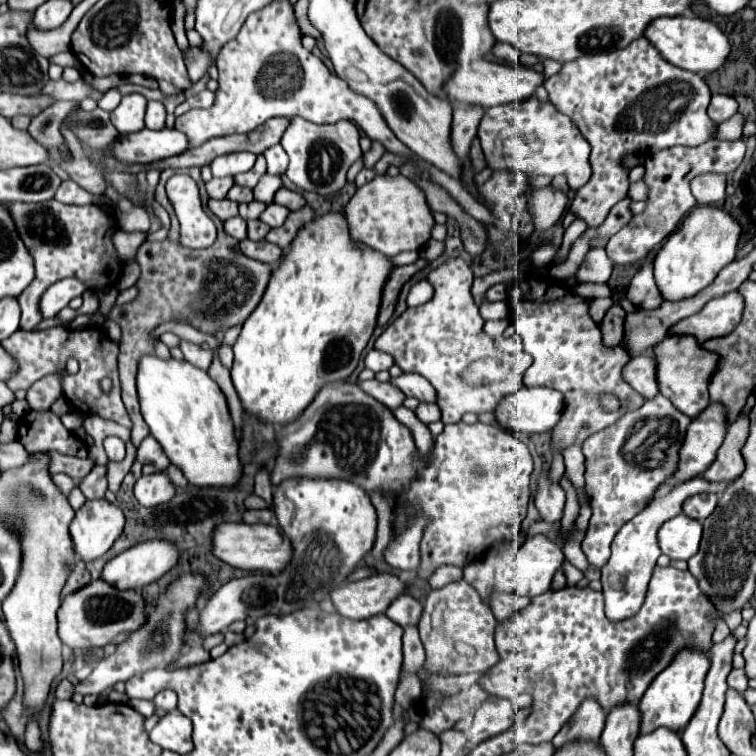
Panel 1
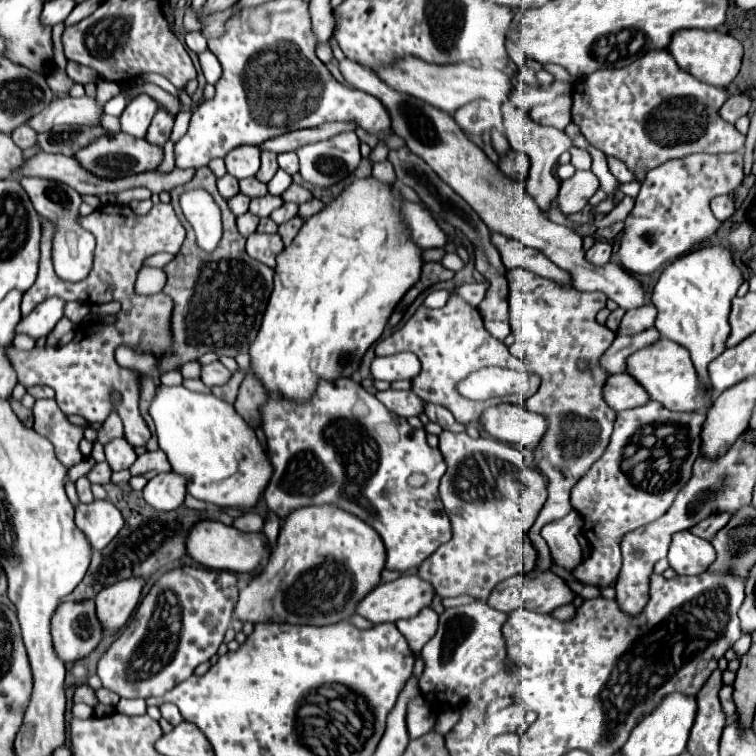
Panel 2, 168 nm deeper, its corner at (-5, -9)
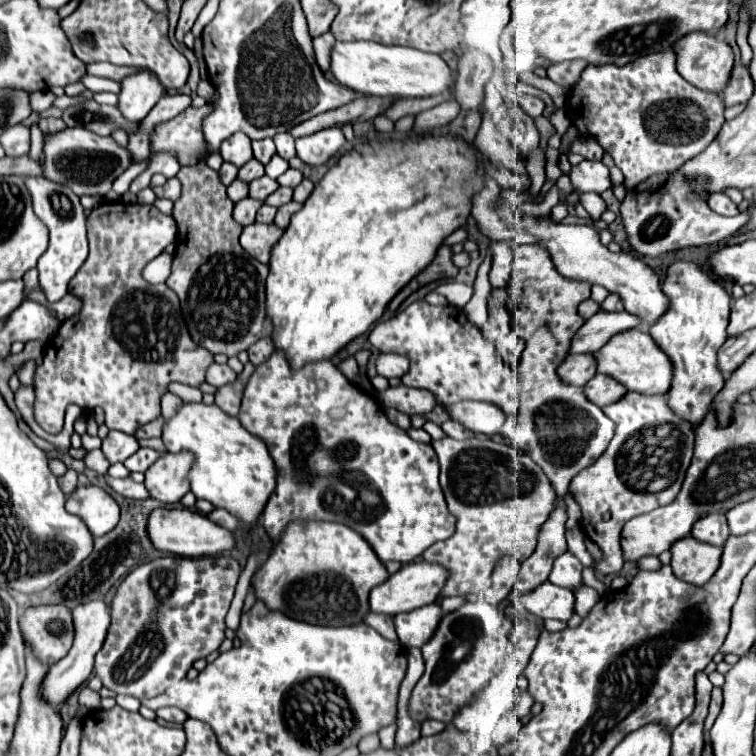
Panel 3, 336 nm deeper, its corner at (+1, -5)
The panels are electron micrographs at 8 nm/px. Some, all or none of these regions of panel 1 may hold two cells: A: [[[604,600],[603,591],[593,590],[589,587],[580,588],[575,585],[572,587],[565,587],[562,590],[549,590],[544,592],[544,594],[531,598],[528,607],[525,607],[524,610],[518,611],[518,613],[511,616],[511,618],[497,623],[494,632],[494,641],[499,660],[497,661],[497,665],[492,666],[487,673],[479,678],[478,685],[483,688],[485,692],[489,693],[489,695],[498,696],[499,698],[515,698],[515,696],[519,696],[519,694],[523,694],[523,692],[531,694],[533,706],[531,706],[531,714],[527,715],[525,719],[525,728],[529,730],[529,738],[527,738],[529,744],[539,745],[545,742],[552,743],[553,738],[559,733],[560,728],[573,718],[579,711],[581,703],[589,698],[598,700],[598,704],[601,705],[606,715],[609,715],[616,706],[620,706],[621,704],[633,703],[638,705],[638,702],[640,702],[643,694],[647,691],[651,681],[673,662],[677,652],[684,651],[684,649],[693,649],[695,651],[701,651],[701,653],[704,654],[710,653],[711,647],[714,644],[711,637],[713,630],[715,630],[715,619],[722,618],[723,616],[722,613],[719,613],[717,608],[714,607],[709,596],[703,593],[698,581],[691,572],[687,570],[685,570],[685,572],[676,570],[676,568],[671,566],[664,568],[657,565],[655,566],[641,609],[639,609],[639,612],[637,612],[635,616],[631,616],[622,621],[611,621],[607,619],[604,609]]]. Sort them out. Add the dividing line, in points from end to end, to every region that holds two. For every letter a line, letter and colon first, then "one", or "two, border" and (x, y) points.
A: one

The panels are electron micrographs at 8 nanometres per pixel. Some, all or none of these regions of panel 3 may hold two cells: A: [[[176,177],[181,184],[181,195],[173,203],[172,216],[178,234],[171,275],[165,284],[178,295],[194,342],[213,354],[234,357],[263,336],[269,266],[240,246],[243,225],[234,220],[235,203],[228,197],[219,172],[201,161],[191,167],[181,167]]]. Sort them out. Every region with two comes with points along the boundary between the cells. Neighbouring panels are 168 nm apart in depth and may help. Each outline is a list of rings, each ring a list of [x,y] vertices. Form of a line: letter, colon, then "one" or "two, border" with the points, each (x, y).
A: one

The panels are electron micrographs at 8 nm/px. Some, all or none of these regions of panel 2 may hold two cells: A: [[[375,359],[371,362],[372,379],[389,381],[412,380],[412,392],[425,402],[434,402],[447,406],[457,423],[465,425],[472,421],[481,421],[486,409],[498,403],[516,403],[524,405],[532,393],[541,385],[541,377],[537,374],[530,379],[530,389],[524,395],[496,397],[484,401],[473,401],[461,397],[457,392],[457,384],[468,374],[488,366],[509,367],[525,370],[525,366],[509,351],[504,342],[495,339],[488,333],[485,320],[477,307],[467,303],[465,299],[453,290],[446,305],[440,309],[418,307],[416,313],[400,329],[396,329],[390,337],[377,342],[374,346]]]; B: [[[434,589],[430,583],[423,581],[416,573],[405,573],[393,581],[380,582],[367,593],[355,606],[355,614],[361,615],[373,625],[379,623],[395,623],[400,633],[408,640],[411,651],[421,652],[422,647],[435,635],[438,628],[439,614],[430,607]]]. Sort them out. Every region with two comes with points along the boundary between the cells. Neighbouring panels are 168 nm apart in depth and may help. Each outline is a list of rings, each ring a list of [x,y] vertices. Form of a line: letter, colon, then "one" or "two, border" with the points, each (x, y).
A: two, border (377, 356), (410, 351), (420, 363), (420, 367), (412, 379)
B: two, border (429, 606), (424, 606), (415, 615), (400, 618), (394, 622)

